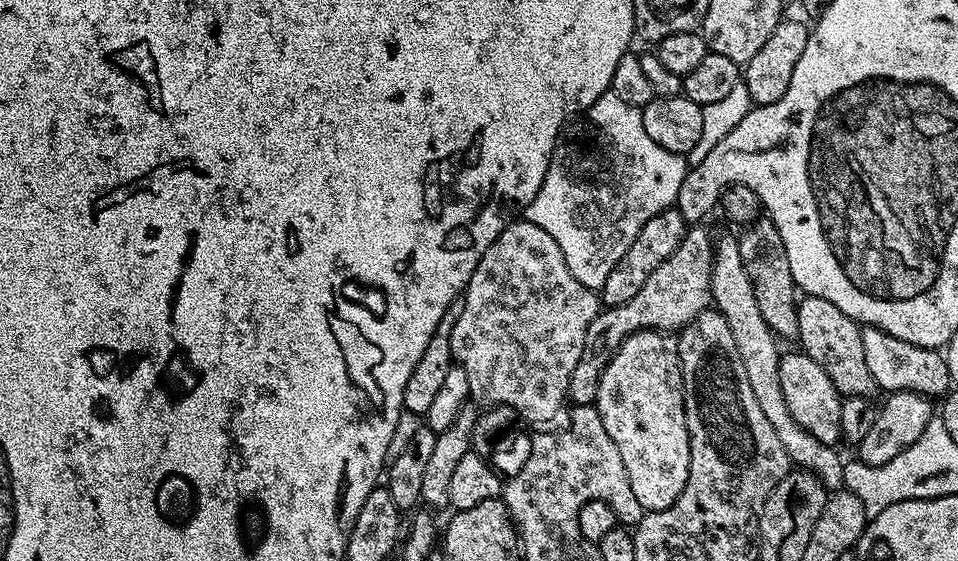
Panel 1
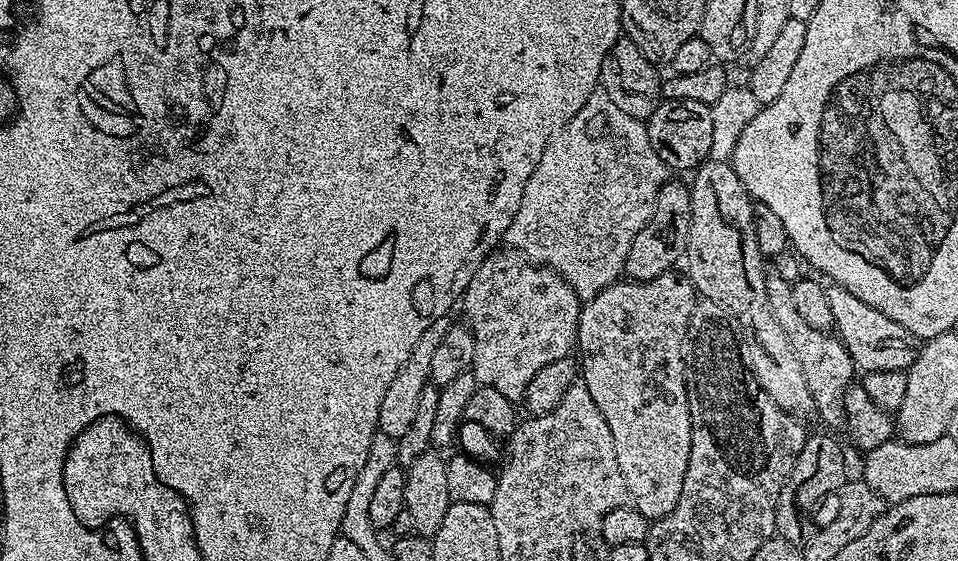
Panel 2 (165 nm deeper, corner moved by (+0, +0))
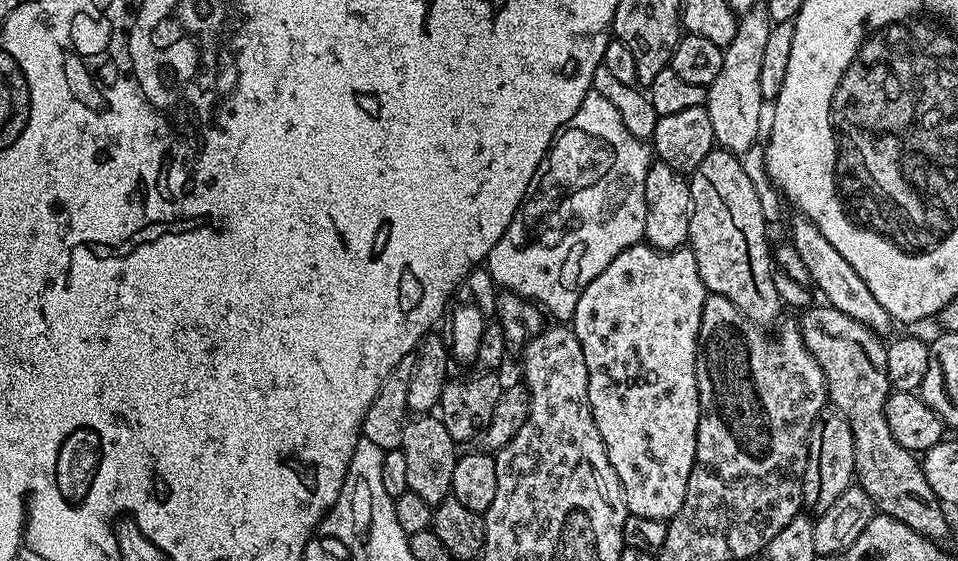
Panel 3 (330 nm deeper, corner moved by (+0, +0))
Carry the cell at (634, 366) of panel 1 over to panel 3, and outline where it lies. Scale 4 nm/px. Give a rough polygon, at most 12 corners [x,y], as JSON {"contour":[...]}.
{"contour":[[691,247],[622,250],[570,321],[629,513],[696,461],[706,289]]}

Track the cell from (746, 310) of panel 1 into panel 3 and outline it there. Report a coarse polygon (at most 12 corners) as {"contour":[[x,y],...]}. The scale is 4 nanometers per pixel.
{"contour":[[739,155],[690,174],[688,244],[709,293],[755,324],[782,305]]}

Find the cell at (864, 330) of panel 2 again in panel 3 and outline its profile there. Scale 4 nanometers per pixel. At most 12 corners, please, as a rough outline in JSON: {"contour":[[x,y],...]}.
{"contour":[[799,214],[790,243],[827,307],[877,334],[892,315],[826,234]]}

